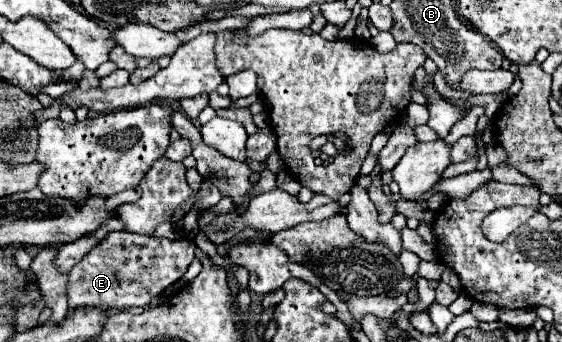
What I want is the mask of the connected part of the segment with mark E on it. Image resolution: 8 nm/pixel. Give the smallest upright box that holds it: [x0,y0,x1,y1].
[68,232,194,310]

